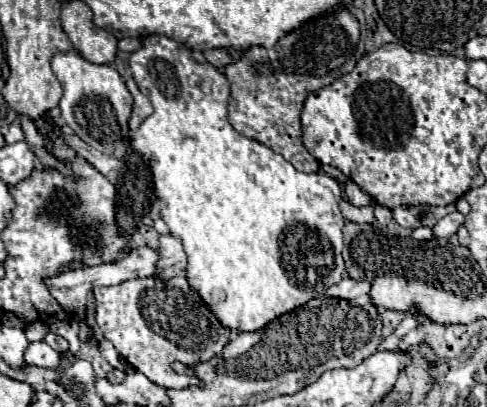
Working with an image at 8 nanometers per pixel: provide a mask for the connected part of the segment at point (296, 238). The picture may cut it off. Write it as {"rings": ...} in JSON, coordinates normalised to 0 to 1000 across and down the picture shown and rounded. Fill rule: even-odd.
{"rings":[[[322,84],[302,88],[302,93],[294,93],[290,118],[269,133],[265,167],[273,177],[273,192],[285,211],[285,221],[314,256],[314,280],[285,310],[285,319],[269,339],[269,369],[285,373],[306,398],[310,423],[314,423],[314,442],[318,442],[322,486],[331,491],[331,536],[347,555],[347,570],[376,590],[376,609],[380,609],[380,624],[388,634],[388,649],[384,649],[388,703],[409,717],[409,727],[417,732],[417,742],[425,742],[425,752],[433,752],[433,762],[441,762],[441,776],[458,791],[458,801],[470,806],[470,811],[495,811],[495,816],[532,811],[548,791],[569,781],[573,771],[585,771],[585,767],[598,767],[598,762],[622,752],[639,732],[659,727],[663,713],[671,713],[671,703],[692,698],[704,683],[704,663],[708,663],[708,649],[704,649],[704,634],[700,634],[700,619],[704,619],[700,565],[713,545],[704,536],[700,516],[696,516],[696,496],[704,491],[704,477],[700,477],[700,457],[692,452],[692,442],[671,432],[671,428],[614,423],[577,378],[565,378],[544,354],[483,324],[483,314],[466,295],[466,260],[470,260],[470,246],[474,246],[470,197],[441,162],[400,152],[396,138],[392,138],[392,123],[384,113],[359,103],[343,88],[322,88]]]}

